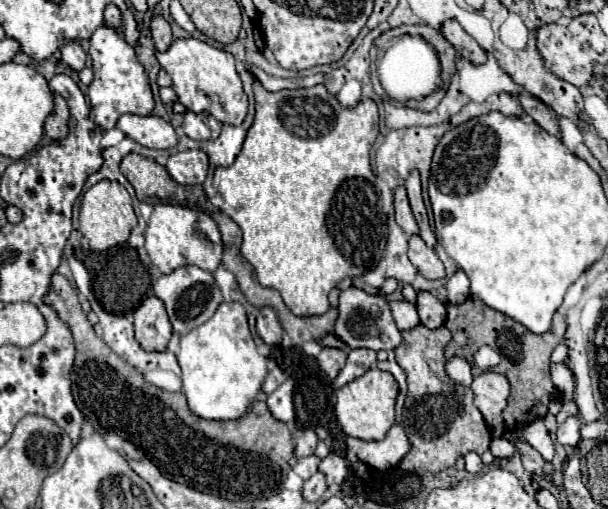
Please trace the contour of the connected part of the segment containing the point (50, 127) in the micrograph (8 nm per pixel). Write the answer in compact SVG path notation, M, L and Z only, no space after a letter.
M54 93L54 109L44 123L46 135L52 139L64 139L68 135L68 117L70 113L66 101L58 93Z

